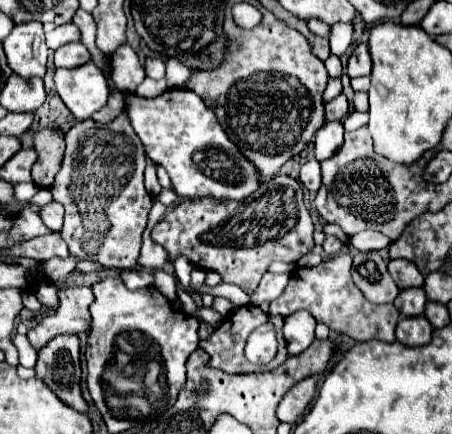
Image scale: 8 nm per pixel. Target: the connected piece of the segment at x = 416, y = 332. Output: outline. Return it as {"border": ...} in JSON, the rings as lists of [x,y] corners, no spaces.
{"border":[[[407,316],[397,324],[397,340],[405,346],[423,346],[431,340],[433,326],[425,316]]]}

